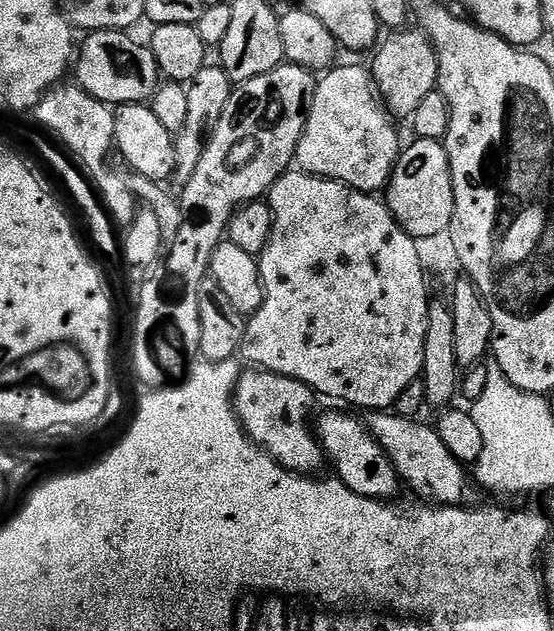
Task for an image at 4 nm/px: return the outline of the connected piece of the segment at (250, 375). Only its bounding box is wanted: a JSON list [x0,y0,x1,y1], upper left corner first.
[233,368,326,476]

